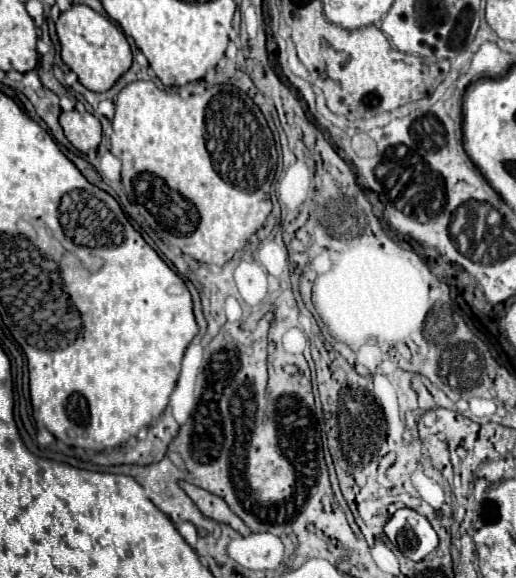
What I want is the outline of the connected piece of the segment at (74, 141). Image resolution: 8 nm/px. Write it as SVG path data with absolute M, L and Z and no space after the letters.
M77 109L69 113L61 113L59 123L65 131L65 137L69 143L81 151L87 153L91 149L97 149L101 143L101 123L87 111L79 113Z

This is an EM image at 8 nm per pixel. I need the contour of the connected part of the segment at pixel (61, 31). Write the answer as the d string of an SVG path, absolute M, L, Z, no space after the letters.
M73 5L69 11L61 13L57 21L57 35L61 43L63 63L73 73L77 73L83 87L93 93L109 91L117 83L117 79L131 67L131 47L121 27L87 5Z

